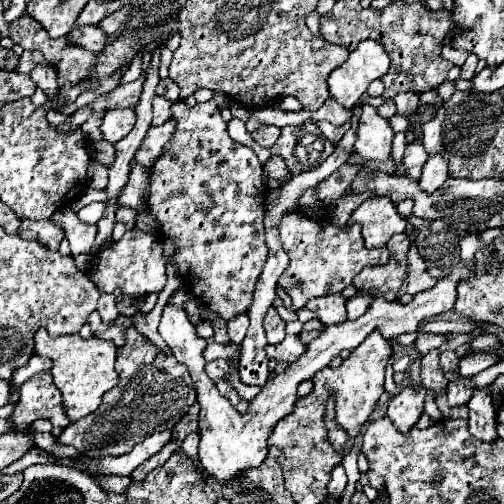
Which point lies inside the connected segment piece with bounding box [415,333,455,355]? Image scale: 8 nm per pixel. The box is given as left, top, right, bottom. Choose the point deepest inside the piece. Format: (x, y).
(425, 342)

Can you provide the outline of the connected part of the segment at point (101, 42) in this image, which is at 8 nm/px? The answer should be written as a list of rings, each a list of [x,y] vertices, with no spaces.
[[[87,25],[87,27],[75,27],[75,29],[69,33],[69,41],[75,43],[75,45],[85,47],[85,49],[89,49],[89,51],[99,53],[99,49],[103,49],[103,47],[109,43],[109,35],[107,35],[101,27]]]

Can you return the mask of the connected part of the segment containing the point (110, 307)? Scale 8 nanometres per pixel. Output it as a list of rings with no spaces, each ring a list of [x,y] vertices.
[[[101,293],[99,301],[97,301],[97,311],[99,311],[99,315],[101,315],[101,319],[103,319],[105,325],[113,323],[119,317],[119,311],[115,307],[115,295]]]

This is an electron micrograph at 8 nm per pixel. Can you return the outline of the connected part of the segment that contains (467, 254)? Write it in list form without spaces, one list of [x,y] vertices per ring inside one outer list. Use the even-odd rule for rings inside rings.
[[[461,235],[461,241],[459,241],[459,247],[461,247],[461,259],[463,261],[473,261],[473,255],[477,249],[481,249],[485,243],[481,243],[475,235]]]

